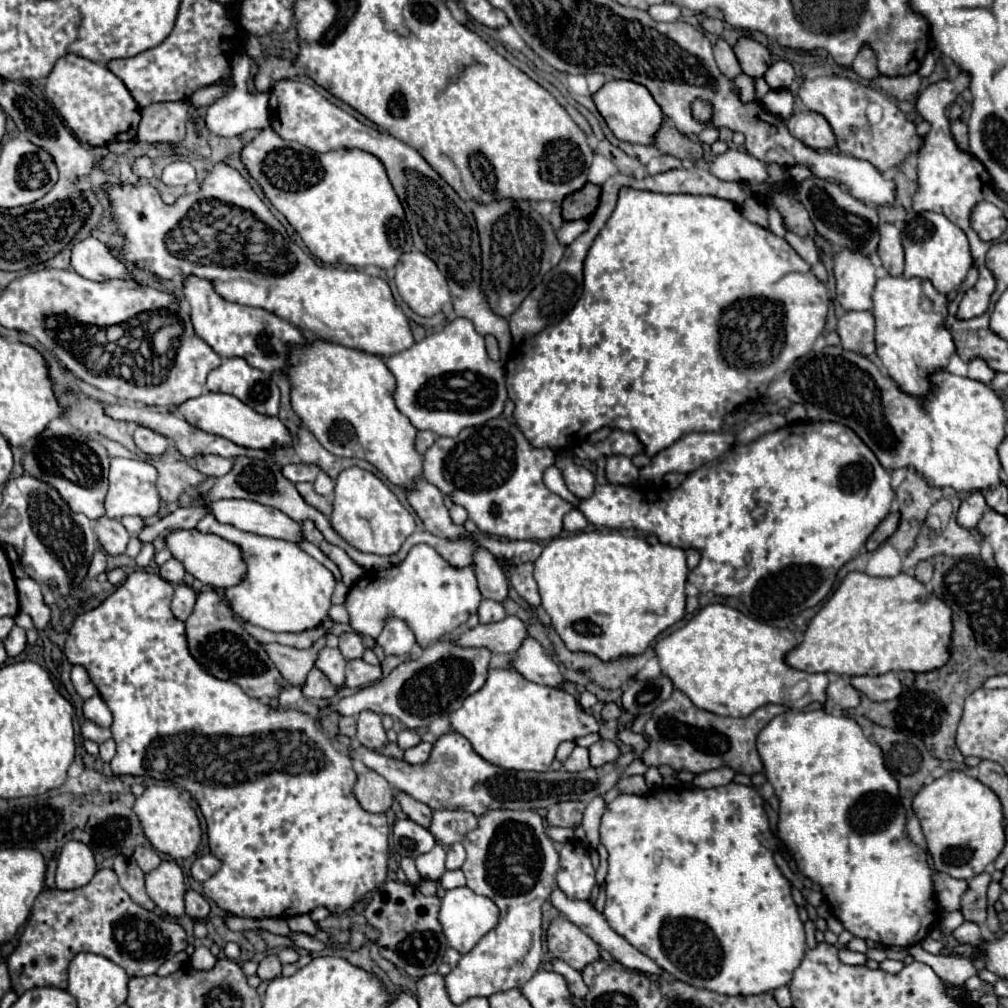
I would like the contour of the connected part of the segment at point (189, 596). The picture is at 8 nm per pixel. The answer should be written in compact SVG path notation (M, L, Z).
M185 583L175 585L175 597L173 597L173 603L171 603L173 615L179 621L187 621L187 617L191 615L193 607L195 607L195 599L197 599L197 593L193 591L193 587L189 587Z

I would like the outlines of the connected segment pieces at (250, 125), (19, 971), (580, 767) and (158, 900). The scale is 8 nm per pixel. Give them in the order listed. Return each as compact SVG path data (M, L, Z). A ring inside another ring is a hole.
M241 51L231 61L233 67L233 89L229 89L223 97L219 97L213 105L207 107L205 125L211 133L221 137L233 137L247 129L265 129L271 125L269 119L269 93L249 93L247 79L249 79L249 57Z
M99 869L93 879L79 889L45 889L19 937L17 951L7 959L11 989L21 995L31 987L59 987L67 989L69 961L81 953L91 951L103 955L123 967L129 977L153 975L175 953L187 947L183 927L173 919L163 919L153 911L137 905L121 887L113 869Z
M575 747L569 759L563 763L567 771L585 771L589 767L589 749L585 747Z
M161 861L159 867L145 875L145 885L147 895L163 913L171 917L181 917L185 913L185 875L175 861Z

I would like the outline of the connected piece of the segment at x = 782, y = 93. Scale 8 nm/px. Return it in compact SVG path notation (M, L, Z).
M779 89L779 91L769 91L763 97L763 105L767 111L771 111L773 115L779 115L781 119L787 119L793 113L793 95L787 89Z

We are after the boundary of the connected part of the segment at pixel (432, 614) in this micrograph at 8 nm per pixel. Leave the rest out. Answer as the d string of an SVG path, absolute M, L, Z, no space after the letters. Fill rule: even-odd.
M413 545L407 557L389 569L365 571L365 575L351 587L345 607L351 615L351 627L367 637L379 637L385 623L393 617L403 619L425 649L439 639L453 635L471 613L477 613L481 591L477 587L475 565L453 567L431 545Z

